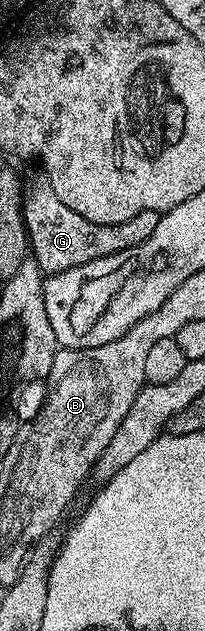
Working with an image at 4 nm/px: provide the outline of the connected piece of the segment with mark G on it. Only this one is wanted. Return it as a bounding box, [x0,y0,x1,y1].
[22,170,160,274]

